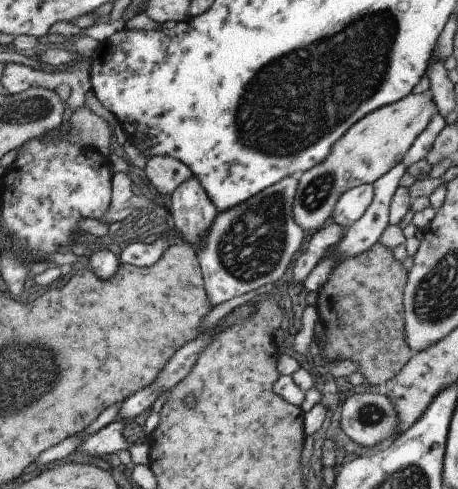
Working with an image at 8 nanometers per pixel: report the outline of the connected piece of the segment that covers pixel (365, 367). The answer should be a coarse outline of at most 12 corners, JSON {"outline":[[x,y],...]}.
{"outline":[[392,249],[340,259],[315,307],[320,349],[382,386],[413,355]]}

